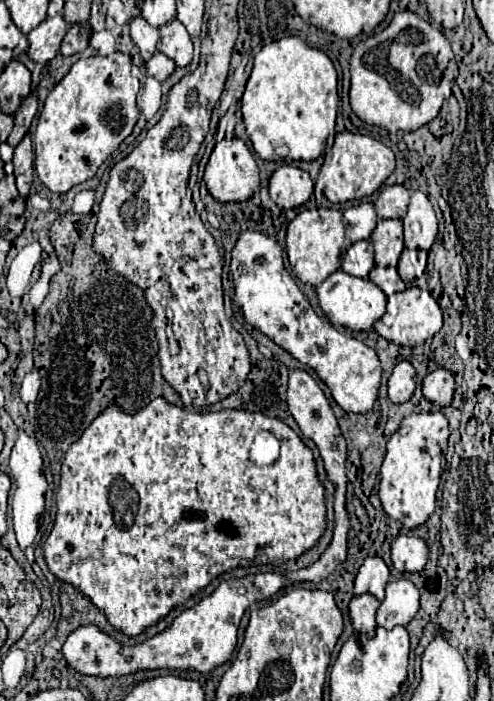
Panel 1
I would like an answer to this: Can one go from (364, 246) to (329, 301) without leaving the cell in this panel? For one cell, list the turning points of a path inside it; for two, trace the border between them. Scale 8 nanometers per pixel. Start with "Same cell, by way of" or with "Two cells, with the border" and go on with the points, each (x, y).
Two cells, with the border (341, 269), (344, 272), (346, 272), (346, 274), (350, 274), (350, 276), (357, 276), (358, 278), (369, 278)

